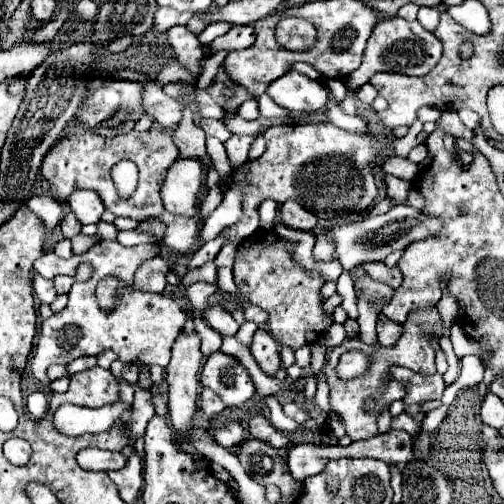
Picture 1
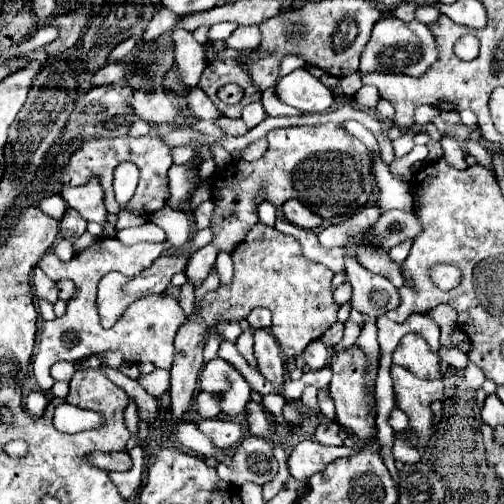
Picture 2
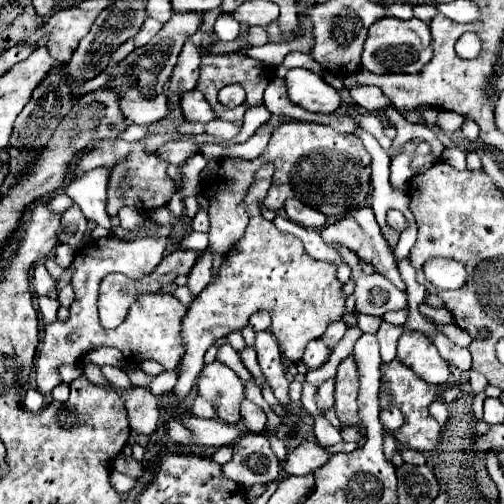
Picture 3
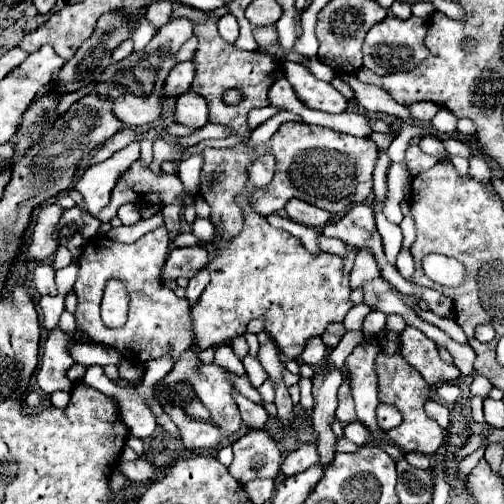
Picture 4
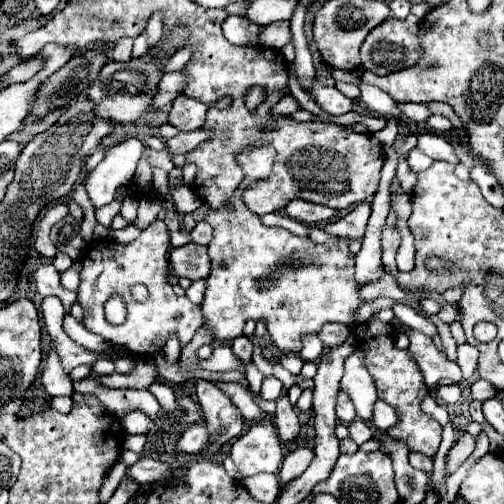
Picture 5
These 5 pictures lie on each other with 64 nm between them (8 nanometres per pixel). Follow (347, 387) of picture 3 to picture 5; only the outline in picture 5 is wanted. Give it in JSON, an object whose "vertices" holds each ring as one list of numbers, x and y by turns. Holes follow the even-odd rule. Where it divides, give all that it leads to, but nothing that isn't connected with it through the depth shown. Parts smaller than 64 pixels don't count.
{"vertices":[[340,392,338,396,338,404,336,404,336,416,342,424,350,424,354,418,356,418,356,412,354,412,354,404,350,402,350,396]]}

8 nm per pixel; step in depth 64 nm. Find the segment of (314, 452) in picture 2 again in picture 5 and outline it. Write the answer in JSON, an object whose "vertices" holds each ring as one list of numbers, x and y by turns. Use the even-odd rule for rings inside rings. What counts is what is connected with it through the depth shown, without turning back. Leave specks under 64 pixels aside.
{"vertices":[[296,448,294,452,290,452,280,468,280,480,282,484,288,484,288,480,294,480,296,476,300,476,310,462,314,460,314,450,312,448]]}

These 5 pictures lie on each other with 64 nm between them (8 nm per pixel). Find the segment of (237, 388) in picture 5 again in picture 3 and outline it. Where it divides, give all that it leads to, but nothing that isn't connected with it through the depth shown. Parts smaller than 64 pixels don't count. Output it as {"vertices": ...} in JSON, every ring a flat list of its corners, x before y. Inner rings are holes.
{"vertices":[[244,400,244,404,241,404,240,407,240,415,242,420,244,420,244,424,246,424,246,428,248,428,250,432,254,432,254,434,264,432,267,416,260,406,252,404,250,400]]}

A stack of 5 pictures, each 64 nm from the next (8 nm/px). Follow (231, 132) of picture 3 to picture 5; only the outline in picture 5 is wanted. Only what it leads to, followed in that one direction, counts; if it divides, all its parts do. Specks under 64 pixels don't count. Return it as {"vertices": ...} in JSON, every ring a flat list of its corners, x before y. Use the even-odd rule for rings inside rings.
{"vertices":[[200,128,194,132,180,132,178,136,168,140,168,150,170,150,170,154,184,154,184,152,194,150,198,144,202,144,204,140,208,140,212,136,214,136,214,132,206,130,206,128]]}

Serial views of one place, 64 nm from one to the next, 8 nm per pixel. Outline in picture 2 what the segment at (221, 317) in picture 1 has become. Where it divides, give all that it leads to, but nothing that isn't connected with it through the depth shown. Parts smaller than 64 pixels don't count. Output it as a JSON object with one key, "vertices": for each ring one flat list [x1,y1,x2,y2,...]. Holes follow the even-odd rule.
{"vertices":[[220,320,220,322,216,324,216,332,218,332,222,338,226,338,226,340,236,342,236,338,238,338,238,336,240,336,240,332,242,332,242,328,238,326,238,322]]}

